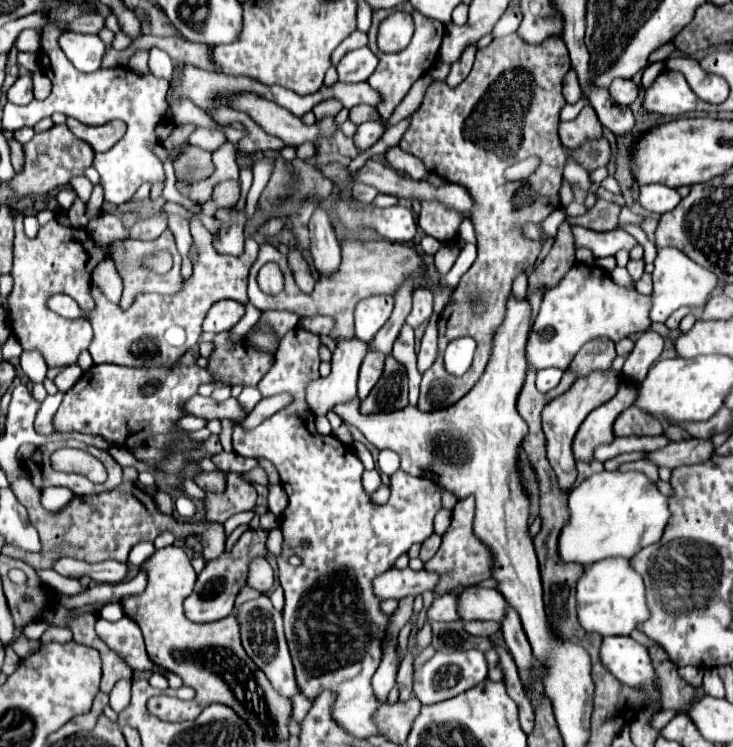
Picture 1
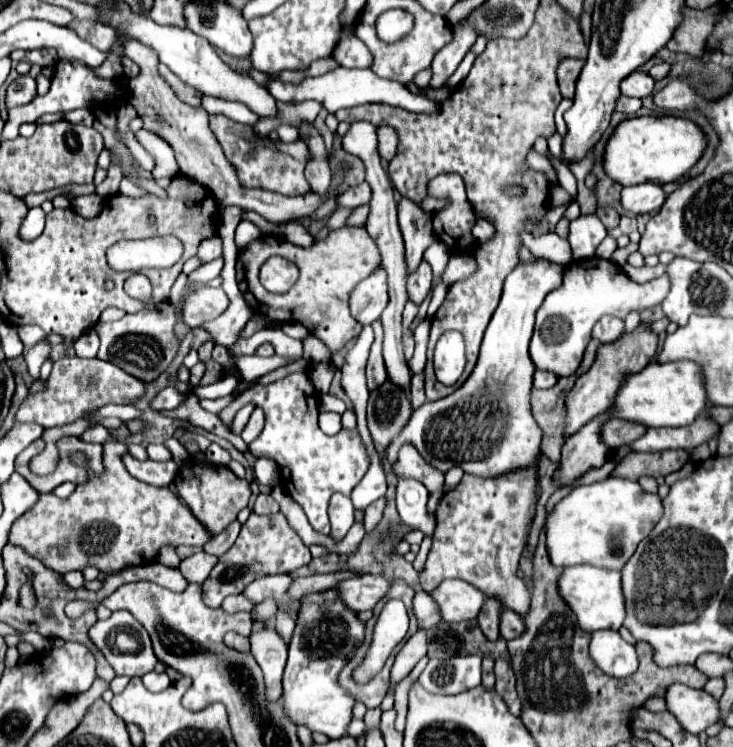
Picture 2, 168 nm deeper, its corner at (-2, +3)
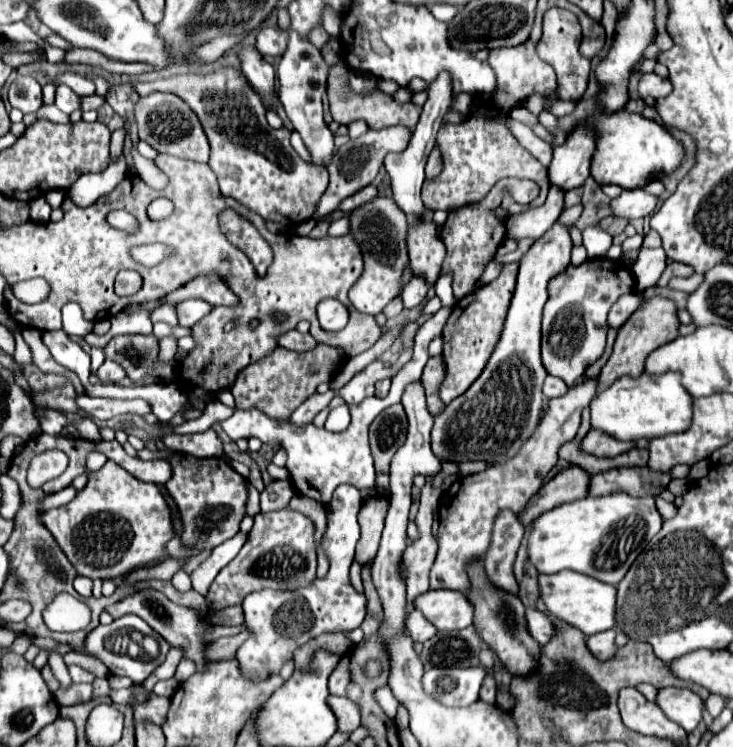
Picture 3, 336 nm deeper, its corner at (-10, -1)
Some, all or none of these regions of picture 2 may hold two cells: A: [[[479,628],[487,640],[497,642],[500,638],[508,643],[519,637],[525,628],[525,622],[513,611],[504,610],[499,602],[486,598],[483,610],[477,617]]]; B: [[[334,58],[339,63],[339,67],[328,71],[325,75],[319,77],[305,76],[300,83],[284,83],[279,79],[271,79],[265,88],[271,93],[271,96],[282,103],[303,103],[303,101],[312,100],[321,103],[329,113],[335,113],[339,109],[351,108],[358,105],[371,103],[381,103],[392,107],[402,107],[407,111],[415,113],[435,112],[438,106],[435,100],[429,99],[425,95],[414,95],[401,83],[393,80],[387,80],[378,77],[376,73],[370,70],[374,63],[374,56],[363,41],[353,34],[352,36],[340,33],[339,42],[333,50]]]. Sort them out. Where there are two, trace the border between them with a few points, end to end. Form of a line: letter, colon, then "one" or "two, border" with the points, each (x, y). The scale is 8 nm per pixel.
A: two, border (503, 609), (498, 614), (500, 637)
B: two, border (339, 66), (352, 69), (369, 69)

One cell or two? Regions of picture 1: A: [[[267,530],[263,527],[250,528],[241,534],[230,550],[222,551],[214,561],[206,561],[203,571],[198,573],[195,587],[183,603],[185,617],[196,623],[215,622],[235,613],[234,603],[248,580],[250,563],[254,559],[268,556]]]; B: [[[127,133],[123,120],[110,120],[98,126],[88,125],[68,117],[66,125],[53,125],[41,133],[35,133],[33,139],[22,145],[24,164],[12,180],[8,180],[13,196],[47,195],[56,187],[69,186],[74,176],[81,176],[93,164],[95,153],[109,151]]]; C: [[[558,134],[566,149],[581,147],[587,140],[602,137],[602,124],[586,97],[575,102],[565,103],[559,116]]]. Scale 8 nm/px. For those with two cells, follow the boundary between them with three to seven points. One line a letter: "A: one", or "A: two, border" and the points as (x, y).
A: one
B: two, border (66, 124), (75, 136), (86, 141), (95, 152)
C: two, border (587, 102), (572, 119), (560, 123)

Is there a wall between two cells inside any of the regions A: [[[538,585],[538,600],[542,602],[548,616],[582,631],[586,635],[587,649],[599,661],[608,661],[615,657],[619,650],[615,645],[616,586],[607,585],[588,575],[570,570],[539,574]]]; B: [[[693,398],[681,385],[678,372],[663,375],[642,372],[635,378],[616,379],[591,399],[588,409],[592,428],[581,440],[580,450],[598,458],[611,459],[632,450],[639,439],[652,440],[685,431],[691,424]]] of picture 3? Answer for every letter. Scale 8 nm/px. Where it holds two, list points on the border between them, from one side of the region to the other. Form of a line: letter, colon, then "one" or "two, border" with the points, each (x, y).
A: two, border (615, 628), (601, 630), (586, 636)
B: two, border (591, 428), (600, 430), (604, 434), (609, 434), (613, 438), (633, 442)

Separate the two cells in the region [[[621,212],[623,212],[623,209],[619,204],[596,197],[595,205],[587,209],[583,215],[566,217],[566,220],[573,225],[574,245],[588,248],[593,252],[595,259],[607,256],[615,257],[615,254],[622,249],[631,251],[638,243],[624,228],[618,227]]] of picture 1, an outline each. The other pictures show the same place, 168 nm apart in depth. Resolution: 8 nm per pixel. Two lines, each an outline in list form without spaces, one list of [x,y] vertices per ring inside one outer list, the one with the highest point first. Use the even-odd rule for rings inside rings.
[[[596,197],[595,205],[587,209],[579,217],[566,217],[571,225],[578,225],[595,232],[608,232],[618,227],[620,213],[623,212],[619,204],[605,201]]]
[[[573,225],[574,245],[588,248],[596,258],[615,257],[622,249],[631,251],[637,241],[624,228],[617,227],[608,232],[595,232],[588,228]]]

